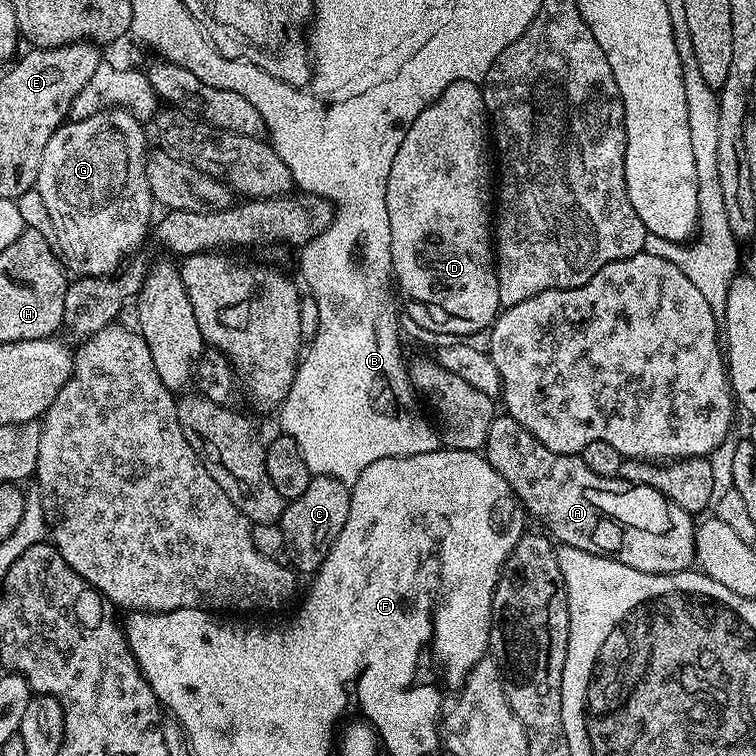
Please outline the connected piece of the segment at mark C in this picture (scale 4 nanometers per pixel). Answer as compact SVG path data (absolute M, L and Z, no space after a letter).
M313 476L310 486L302 493L302 498L285 503L284 512L280 515L279 525L284 535L284 546L287 549L291 567L297 573L315 574L322 566L334 538L346 526L346 514L350 510L350 488L332 476Z

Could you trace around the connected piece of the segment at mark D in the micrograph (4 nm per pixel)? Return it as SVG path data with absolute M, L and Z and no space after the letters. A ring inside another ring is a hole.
M459 80L446 90L431 104L406 130L406 138L402 138L402 146L398 146L398 154L394 154L394 163L390 166L390 178L386 182L386 210L390 214L390 250L392 251L392 275L399 299L402 301L406 316L413 319L417 329L434 332L439 335L470 335L484 329L491 329L492 323L500 315L500 299L498 298L498 278L496 277L496 257L494 255L494 164L488 161L490 156L490 117L484 104L481 85L474 80Z

